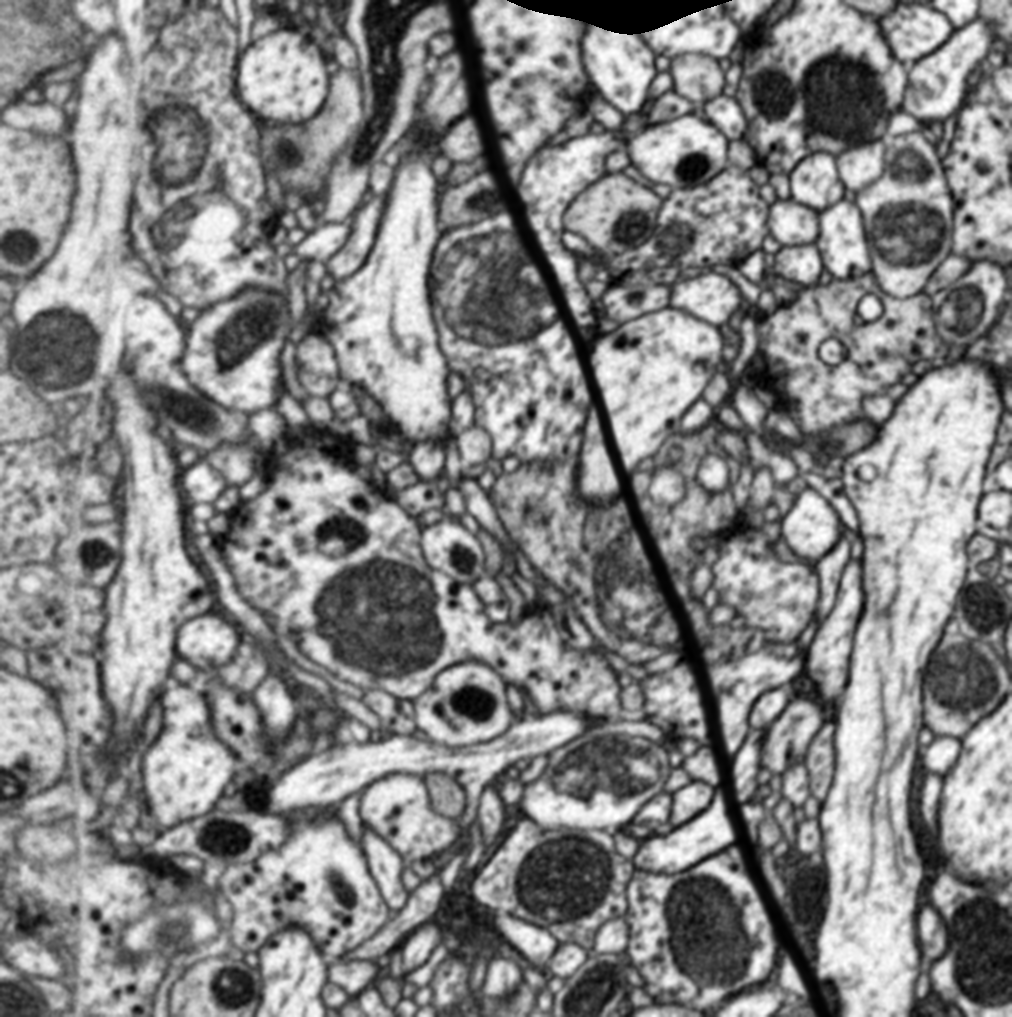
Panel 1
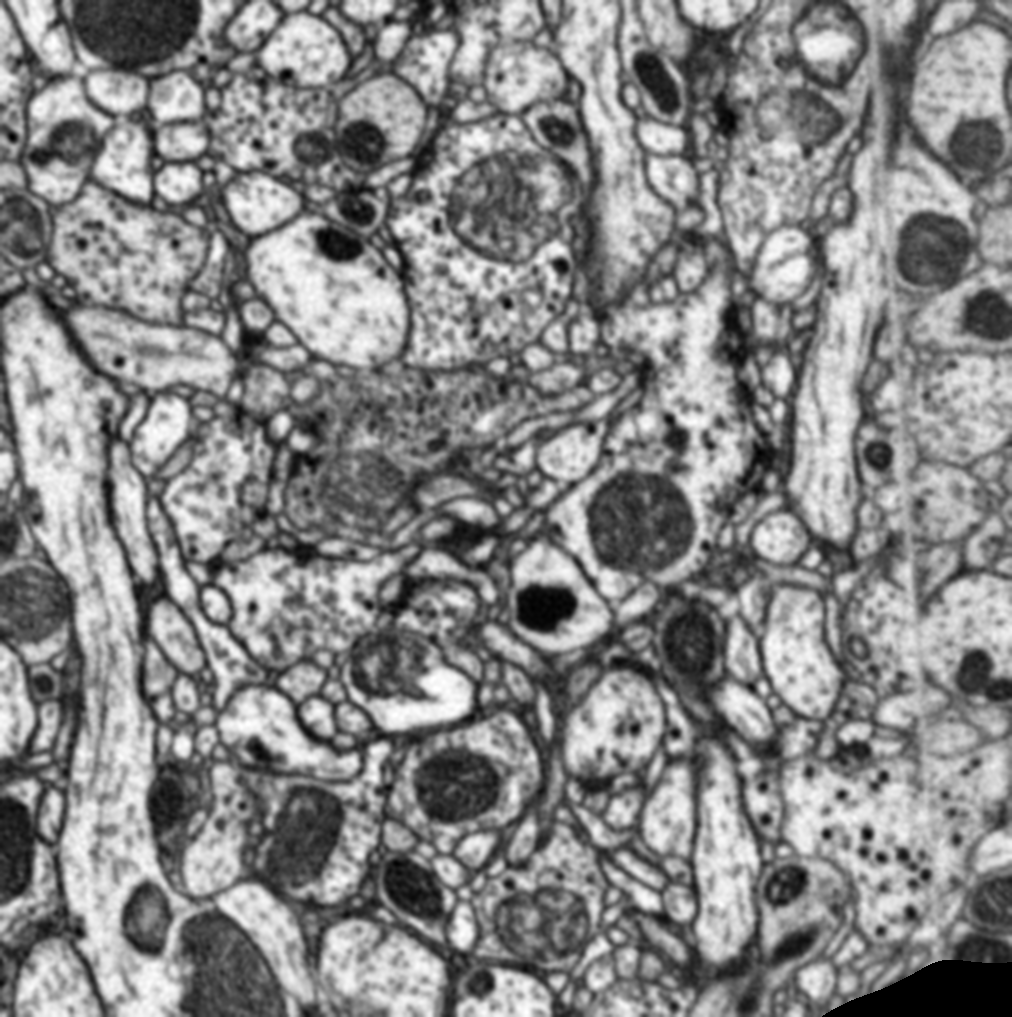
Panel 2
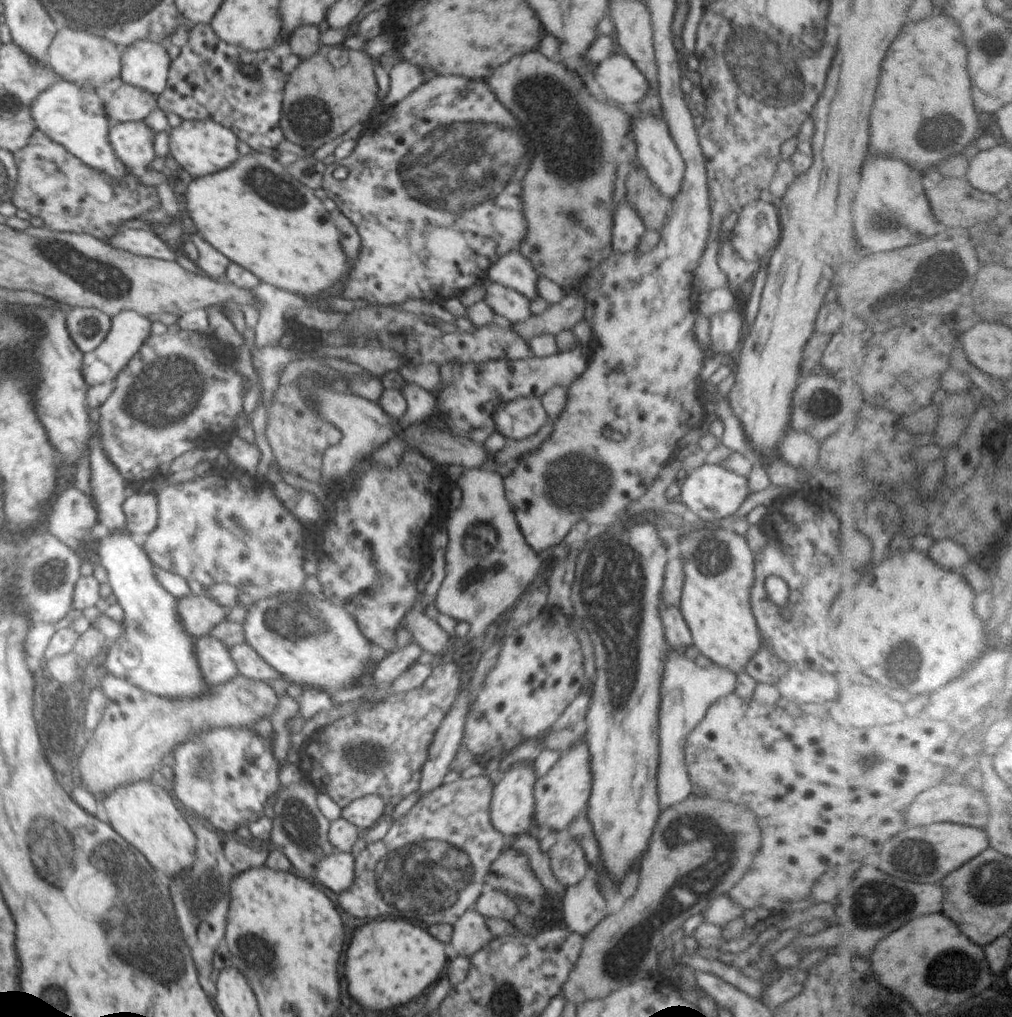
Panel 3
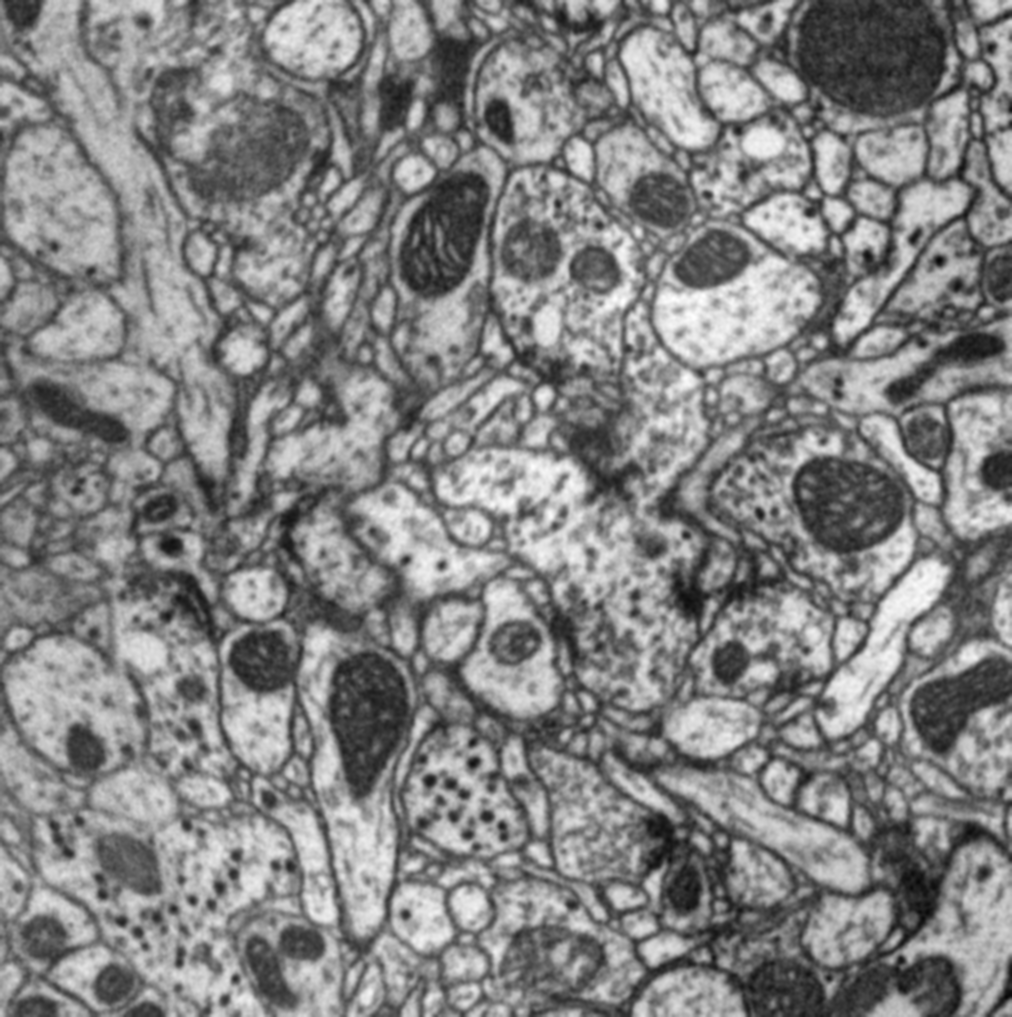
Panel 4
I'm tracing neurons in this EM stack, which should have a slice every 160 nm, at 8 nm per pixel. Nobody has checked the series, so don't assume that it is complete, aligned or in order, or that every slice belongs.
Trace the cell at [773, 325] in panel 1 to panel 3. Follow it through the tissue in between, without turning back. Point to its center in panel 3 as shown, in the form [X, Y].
[71, 197]

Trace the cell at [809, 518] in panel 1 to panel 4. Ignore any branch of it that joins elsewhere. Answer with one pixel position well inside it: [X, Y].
[880, 432]

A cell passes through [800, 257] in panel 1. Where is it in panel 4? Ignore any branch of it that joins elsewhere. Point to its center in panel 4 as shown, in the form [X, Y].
[865, 242]

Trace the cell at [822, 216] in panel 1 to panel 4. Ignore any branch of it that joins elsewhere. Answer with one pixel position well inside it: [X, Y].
[921, 208]

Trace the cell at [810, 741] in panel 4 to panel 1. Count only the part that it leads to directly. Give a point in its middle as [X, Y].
[704, 765]

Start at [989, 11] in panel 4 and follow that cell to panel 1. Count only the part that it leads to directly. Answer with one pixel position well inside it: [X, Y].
[912, 32]

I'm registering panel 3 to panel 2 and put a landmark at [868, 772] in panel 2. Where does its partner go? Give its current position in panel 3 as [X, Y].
[785, 736]

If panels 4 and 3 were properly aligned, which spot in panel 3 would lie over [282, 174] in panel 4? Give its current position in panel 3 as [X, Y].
[730, 71]

